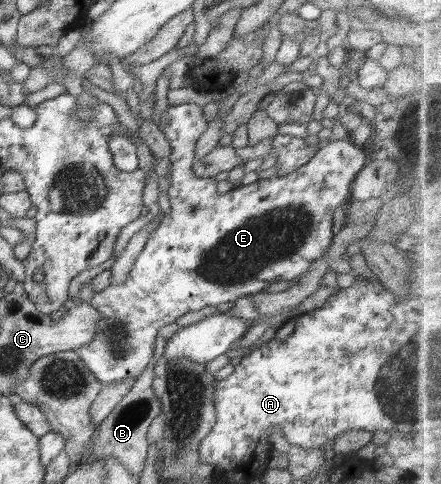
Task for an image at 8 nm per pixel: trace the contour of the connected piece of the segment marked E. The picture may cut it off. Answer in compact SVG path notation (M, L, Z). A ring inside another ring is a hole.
M196 103L168 105L161 114L160 130L170 140L171 176L167 191L172 210L161 225L148 237L145 249L136 258L134 268L120 285L94 292L90 305L102 313L96 322L92 341L75 353L94 373L100 383L110 385L116 381L138 377L154 357L158 331L164 325L174 323L188 311L203 307L217 307L222 303L234 303L240 297L250 297L265 292L272 284L290 282L301 277L314 260L322 257L333 240L333 214L346 199L350 199L350 184L363 168L366 155L362 146L352 140L331 141L316 150L314 157L298 169L271 178L257 180L249 185L232 188L226 194L216 190L215 178L199 178L191 168L196 157L194 148L198 138L206 131L206 118L202 106Z

